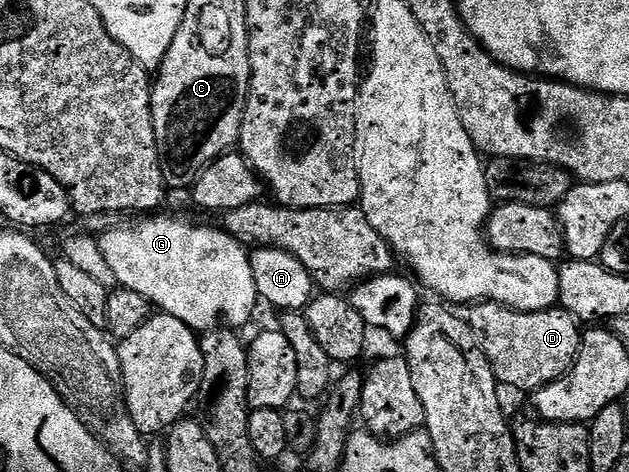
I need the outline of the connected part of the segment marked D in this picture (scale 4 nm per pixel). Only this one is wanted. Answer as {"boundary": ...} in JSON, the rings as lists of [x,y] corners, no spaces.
{"boundary":[[[480,301],[469,306],[468,320],[495,377],[514,389],[533,391],[560,379],[574,366],[582,342],[579,322],[561,307],[519,311],[495,301]]]}

